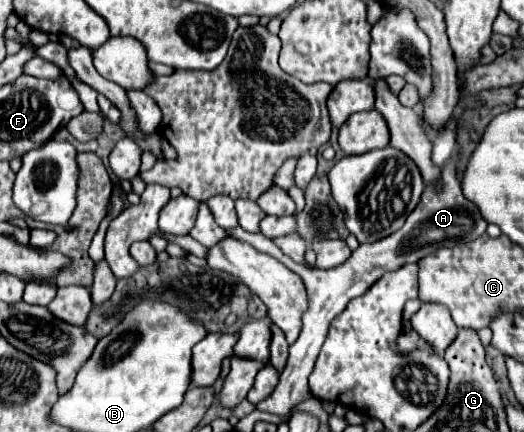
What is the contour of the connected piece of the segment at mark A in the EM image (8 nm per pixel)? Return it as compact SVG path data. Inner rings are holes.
M451 158L451 162L443 168L441 180L443 180L443 190L435 192L435 190L427 188L423 192L417 208L409 214L409 218L405 220L405 226L401 230L397 230L395 234L391 234L391 236L387 236L387 238L383 238L375 244L361 244L351 254L351 258L347 262L343 262L341 266L331 268L331 270L319 270L319 268L315 270L313 266L295 264L289 256L285 256L279 250L279 246L273 240L265 238L259 232L253 234L253 232L241 230L239 226L225 230L233 238L251 244L259 252L265 252L265 254L277 258L279 262L289 266L293 272L297 272L301 276L301 280L305 282L305 288L307 288L307 294L309 294L309 306L307 306L307 312L303 314L301 334L299 334L297 342L289 348L289 360L287 360L287 366L283 370L283 374L279 376L277 388L273 390L273 394L267 400L257 404L259 410L285 416L285 414L290 414L291 409L303 400L313 397L309 392L307 378L309 378L309 374L313 370L313 364L317 360L317 354L319 354L319 350L325 342L329 324L333 322L333 318L337 318L345 310L349 300L365 294L369 290L369 286L375 284L381 278L381 274L397 270L399 266L405 266L409 262L419 262L421 258L429 256L433 250L439 250L441 246L461 246L461 244L477 240L479 236L485 234L487 222L479 214L477 206L473 202L469 202L461 192L461 184L455 176L455 158Z

